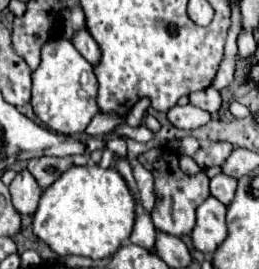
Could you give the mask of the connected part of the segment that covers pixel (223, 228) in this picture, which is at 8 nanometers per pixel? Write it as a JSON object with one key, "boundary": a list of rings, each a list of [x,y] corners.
{"boundary":[[[209,197],[197,207],[197,225],[191,233],[193,245],[201,253],[215,253],[215,249],[225,241],[227,237],[227,225],[225,225],[225,211],[227,207],[217,201],[215,197]]]}

